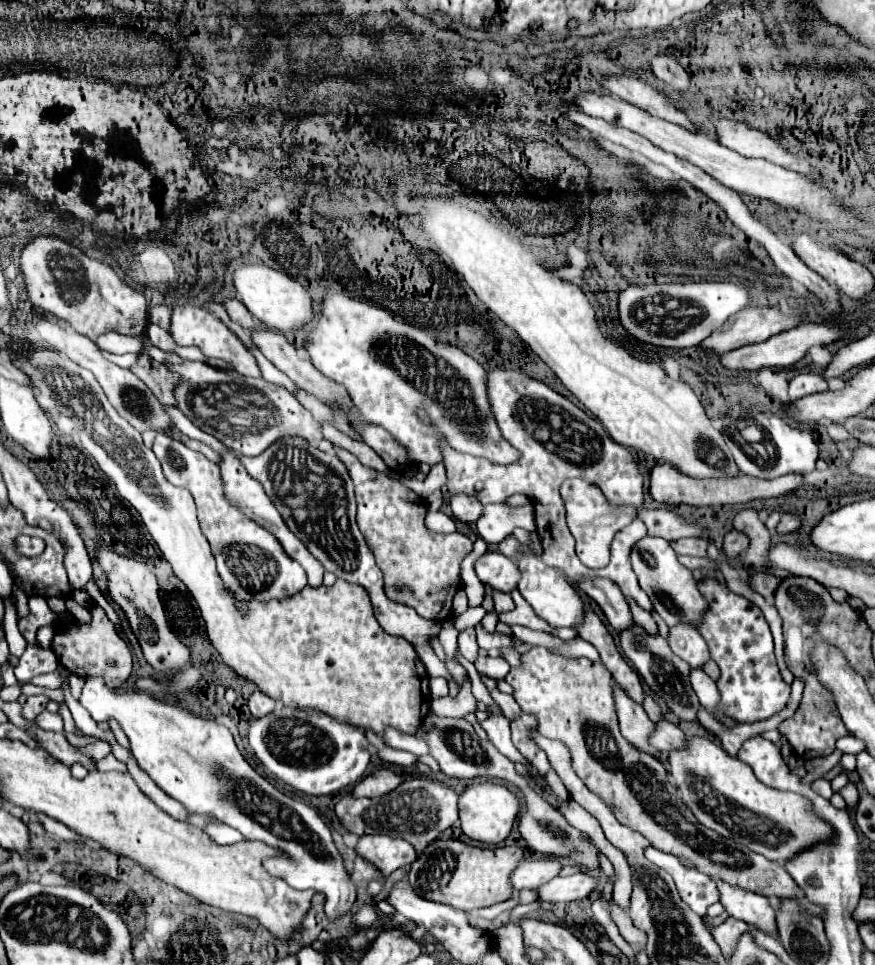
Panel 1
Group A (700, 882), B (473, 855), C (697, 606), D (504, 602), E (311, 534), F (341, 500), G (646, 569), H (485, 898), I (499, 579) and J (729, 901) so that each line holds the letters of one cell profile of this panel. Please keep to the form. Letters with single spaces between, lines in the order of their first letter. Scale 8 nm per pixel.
A
B H
C G
D
E F
I
J

